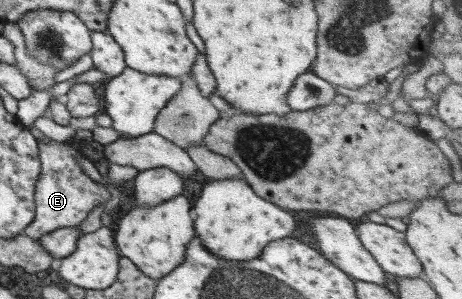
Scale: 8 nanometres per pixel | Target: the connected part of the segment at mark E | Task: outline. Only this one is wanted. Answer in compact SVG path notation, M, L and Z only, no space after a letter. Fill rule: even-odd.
M43 136L37 140L37 145L41 171L34 184L34 217L32 222L22 230L22 234L32 240L38 240L42 235L53 230L79 225L88 216L90 210L101 202L105 203L110 198L110 194L103 186L96 181L92 181L84 174L80 165L75 163L72 156L85 156L82 153L82 144L74 138L56 142Z

